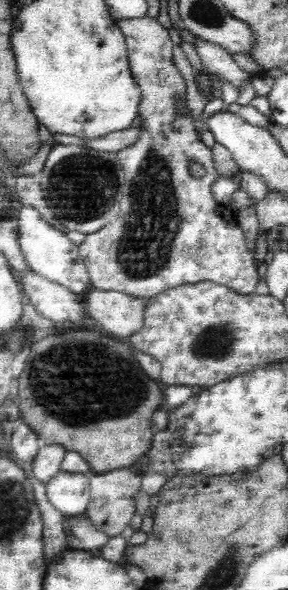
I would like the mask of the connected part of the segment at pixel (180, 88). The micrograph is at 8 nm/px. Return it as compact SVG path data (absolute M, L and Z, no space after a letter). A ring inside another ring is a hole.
M149 16L143 21L117 19L116 25L124 34L132 75L142 92L135 124L138 140L116 153L126 180L121 186L119 215L99 231L87 235L78 247L89 273L90 289L117 291L149 299L175 286L210 281L227 286L238 294L254 293L261 274L258 274L254 258L245 243L244 231L237 226L231 228L215 214L217 202L213 200L211 185L218 174L211 149L197 138L191 115L179 116L175 109L175 94L185 94L185 81L179 69L173 66L173 41L169 31ZM195 163L203 167L203 176L199 178L190 171Z

